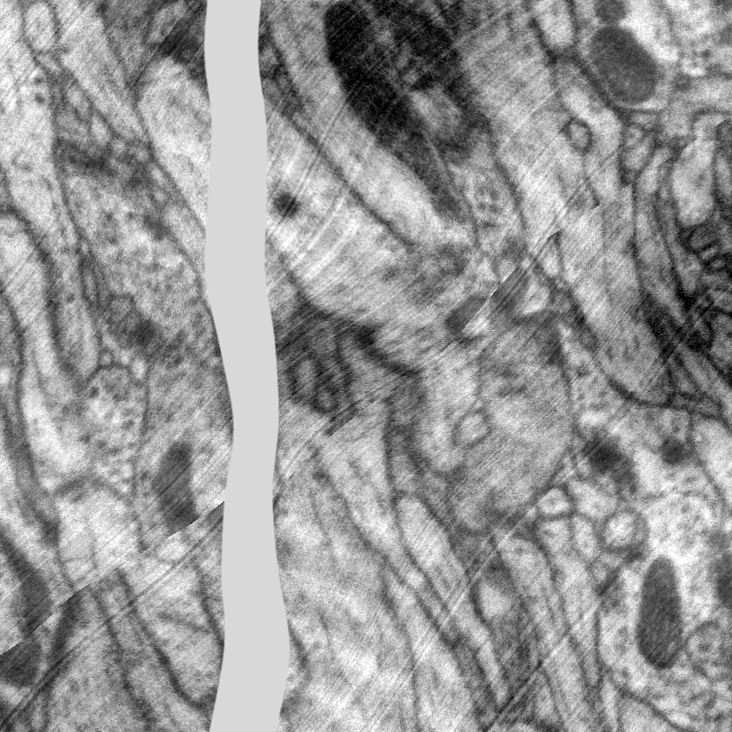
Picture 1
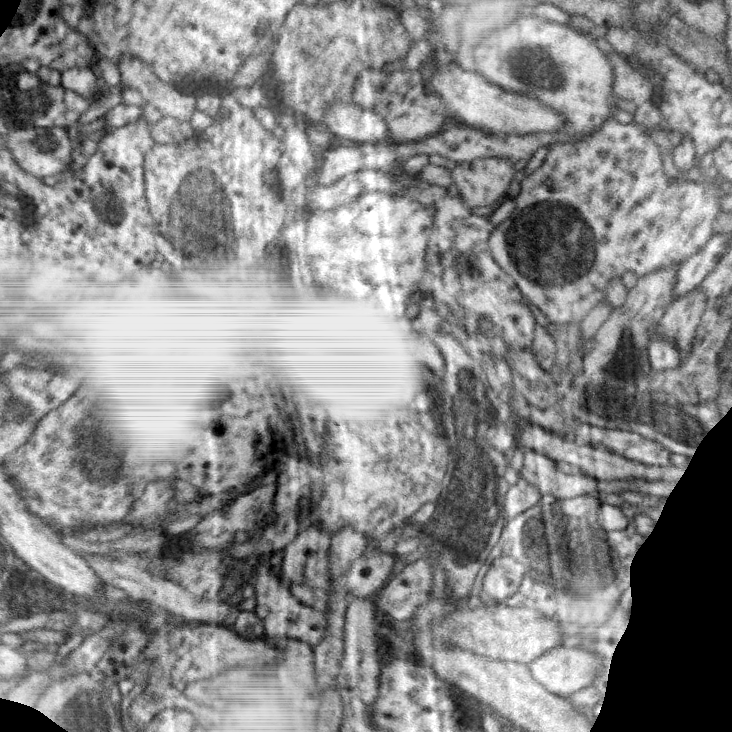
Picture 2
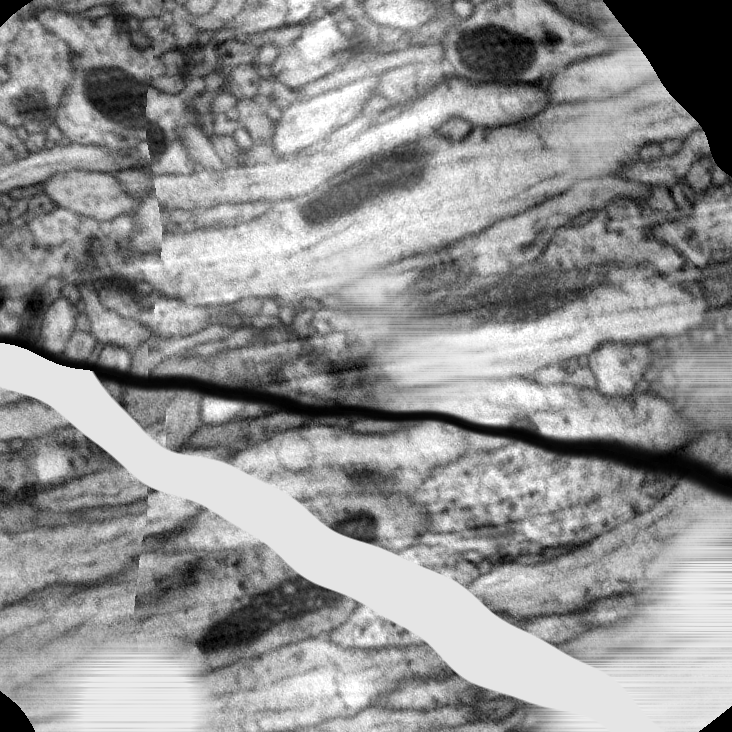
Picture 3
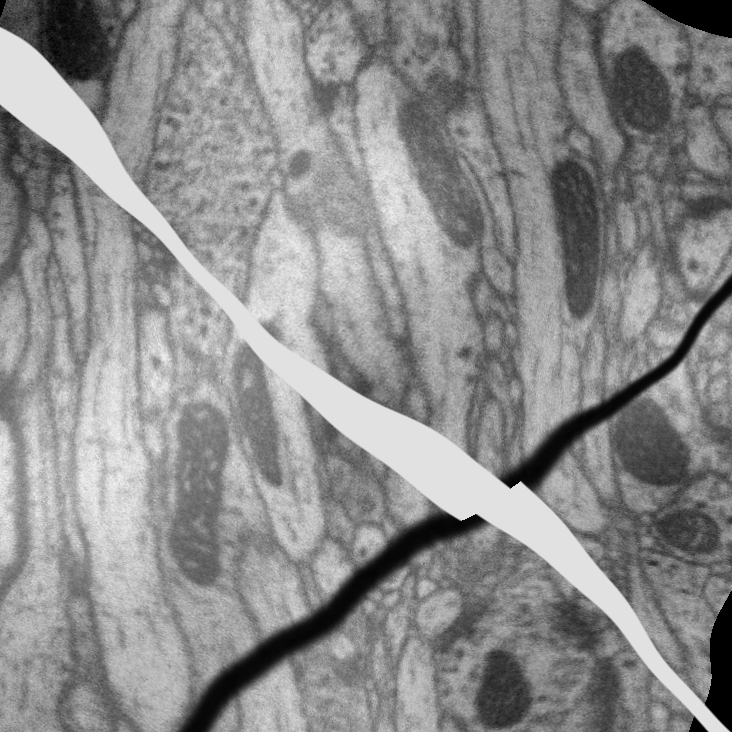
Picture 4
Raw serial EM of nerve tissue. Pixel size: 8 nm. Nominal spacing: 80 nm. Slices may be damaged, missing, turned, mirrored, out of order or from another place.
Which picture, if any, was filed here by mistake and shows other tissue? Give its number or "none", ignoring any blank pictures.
2

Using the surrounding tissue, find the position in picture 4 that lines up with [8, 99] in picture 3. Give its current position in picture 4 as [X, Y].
[708, 549]

